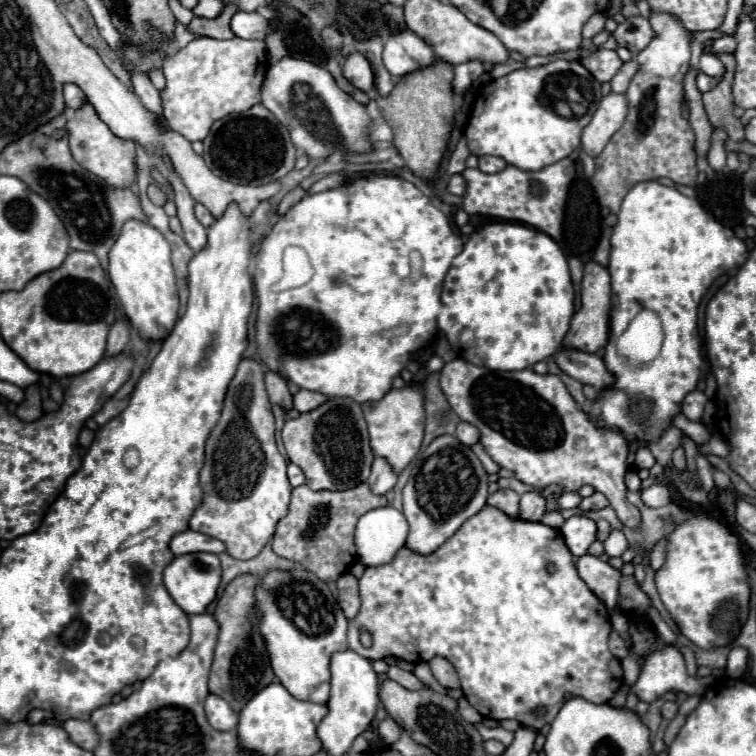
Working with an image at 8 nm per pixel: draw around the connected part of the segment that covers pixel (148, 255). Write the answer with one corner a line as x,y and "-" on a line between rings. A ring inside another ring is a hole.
128,220
110,250
108,276
132,328
136,328
146,342
162,342
174,328
180,308
174,268
170,260
170,244
166,238
146,222

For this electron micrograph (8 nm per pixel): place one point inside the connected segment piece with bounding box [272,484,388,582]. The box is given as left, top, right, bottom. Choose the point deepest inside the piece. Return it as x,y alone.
318,532

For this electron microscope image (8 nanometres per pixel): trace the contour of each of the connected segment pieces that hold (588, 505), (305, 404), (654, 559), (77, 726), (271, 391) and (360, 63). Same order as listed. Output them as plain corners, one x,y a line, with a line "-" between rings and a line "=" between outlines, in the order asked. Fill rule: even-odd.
594,492
592,496
588,496
588,498
582,500
580,508
582,508
582,510
600,510
600,508
604,508
604,506
608,506
608,504
610,504
610,502
608,502
608,498
606,498
604,494
=
300,390
298,394
294,394
294,408
298,412
310,412
314,408
318,408
322,402
326,402
328,396
320,394
320,392
310,392
310,390
=
660,540
654,544
654,548
650,552
650,566
654,570
658,570
664,564
664,556
666,556
666,540
=
70,718
64,722
64,730
70,734
72,742
76,742
80,748
94,750
94,746
98,746
98,732
94,730
92,722
=
268,370
266,390
268,390
268,396
270,396
272,404
278,404
284,412
292,410
292,394
288,392
288,384
286,384
286,380
282,376
=
352,52
346,58
342,70
344,70
346,80
350,80
356,88
360,88
364,92
372,92
374,90
374,72
372,72
368,60
364,58
364,54

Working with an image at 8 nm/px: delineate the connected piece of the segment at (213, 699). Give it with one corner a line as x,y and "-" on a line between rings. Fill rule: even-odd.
210,694
204,702
204,708
206,708
206,716
208,716
208,722
212,728
216,728
216,730
234,730
236,728
238,716
226,700
218,698
216,694

